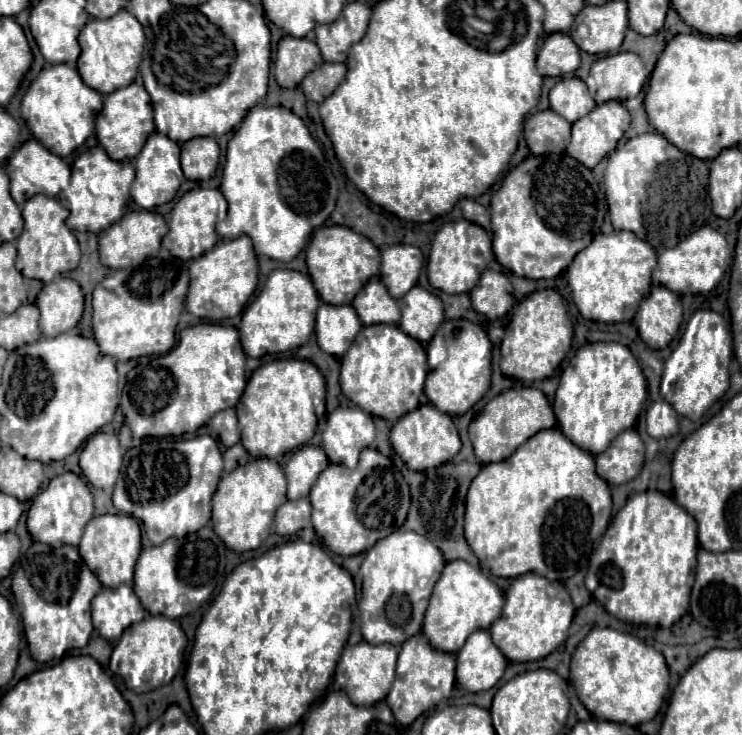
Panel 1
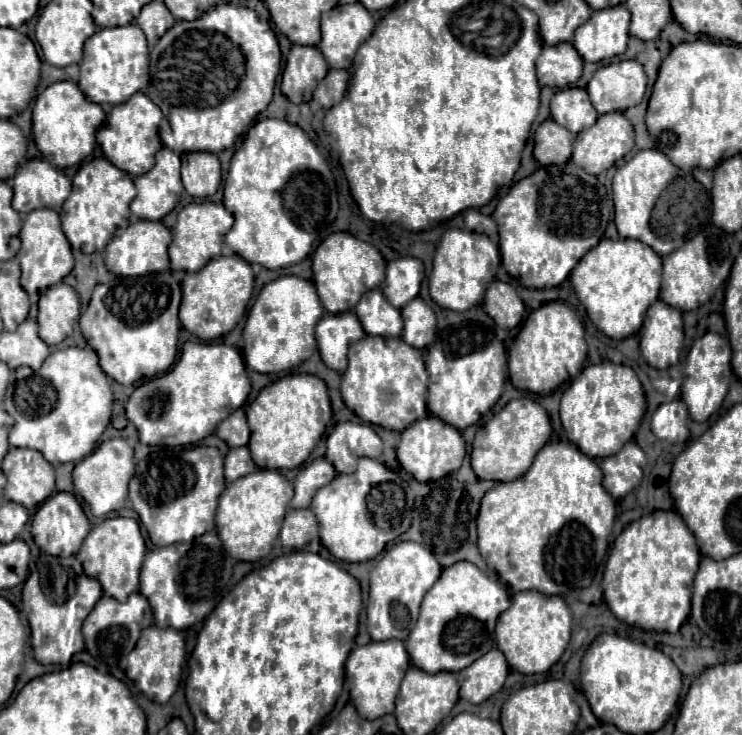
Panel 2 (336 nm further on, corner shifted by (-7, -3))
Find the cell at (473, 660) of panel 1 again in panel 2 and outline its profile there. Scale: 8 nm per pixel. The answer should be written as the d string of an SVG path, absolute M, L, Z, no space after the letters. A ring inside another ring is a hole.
M493 648L479 660L475 660L471 666L459 672L459 698L471 704L481 704L501 690L507 674L509 666L503 652Z

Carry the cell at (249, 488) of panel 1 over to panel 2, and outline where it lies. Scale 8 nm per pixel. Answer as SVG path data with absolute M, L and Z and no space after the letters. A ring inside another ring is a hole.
M257 470L231 482L223 490L215 514L217 534L223 542L223 548L227 548L227 554L243 562L257 562L265 558L271 552L273 542L277 540L277 522L279 526L283 524L283 516L287 512L291 496L293 484L277 470Z

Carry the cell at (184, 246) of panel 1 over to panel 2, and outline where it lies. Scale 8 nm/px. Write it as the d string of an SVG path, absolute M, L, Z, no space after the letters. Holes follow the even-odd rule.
M209 200L187 204L179 212L177 224L173 230L173 242L169 248L171 268L173 270L185 270L185 272L197 272L209 260L217 258L221 254L221 246L223 246L225 234L231 228L231 224L233 224L233 216L225 210L223 204L215 204Z

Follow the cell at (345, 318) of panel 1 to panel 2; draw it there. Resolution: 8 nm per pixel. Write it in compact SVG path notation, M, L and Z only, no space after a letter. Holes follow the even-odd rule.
M343 312L343 314L325 314L315 328L315 336L321 360L329 368L345 372L347 350L355 340L361 340L365 332L363 326L359 324L359 318L353 312Z

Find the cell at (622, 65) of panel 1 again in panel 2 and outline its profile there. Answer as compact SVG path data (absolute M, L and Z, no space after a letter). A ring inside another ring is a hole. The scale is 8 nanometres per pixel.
M623 60L601 66L587 84L587 94L599 114L609 114L637 106L643 100L645 88L647 76L643 66L635 60Z

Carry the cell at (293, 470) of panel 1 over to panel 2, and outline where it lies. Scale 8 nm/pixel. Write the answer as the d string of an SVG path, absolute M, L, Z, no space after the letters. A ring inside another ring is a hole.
M317 458L303 466L295 478L295 496L291 500L291 508L309 508L315 492L329 484L337 476L331 462L325 458Z

